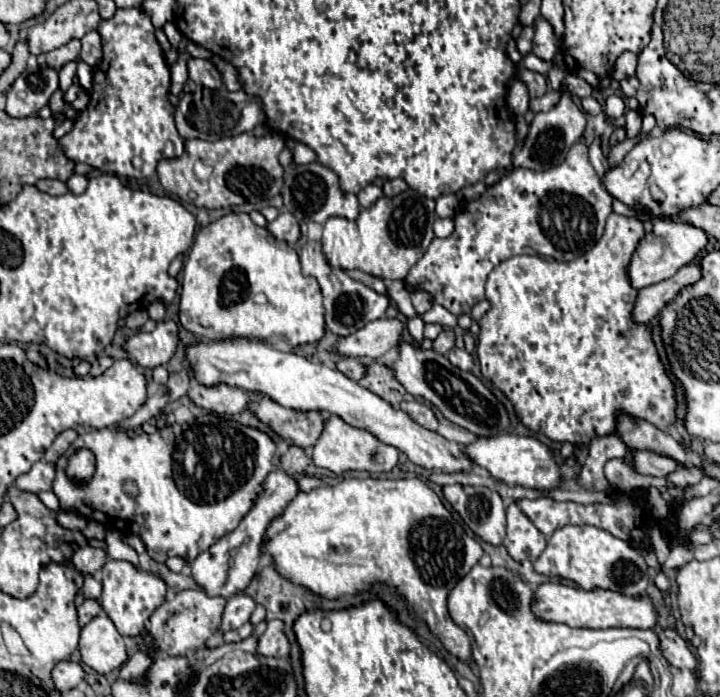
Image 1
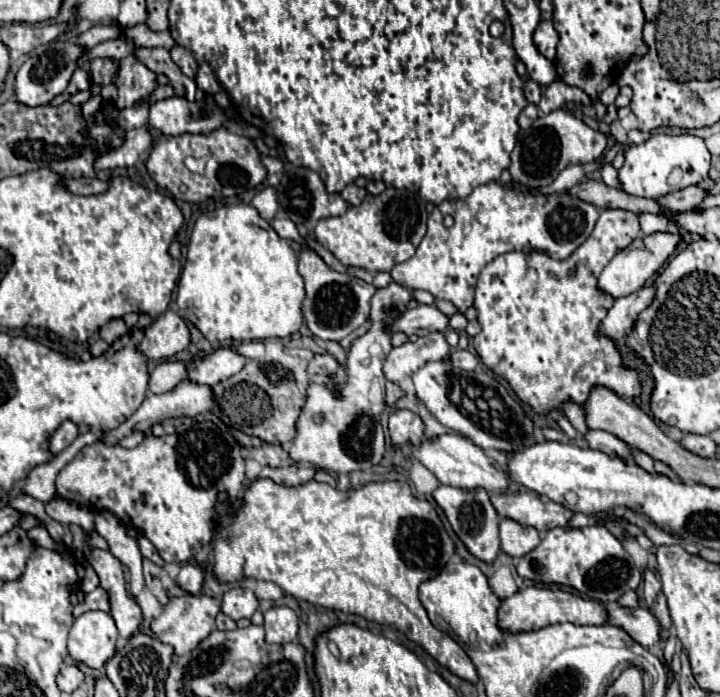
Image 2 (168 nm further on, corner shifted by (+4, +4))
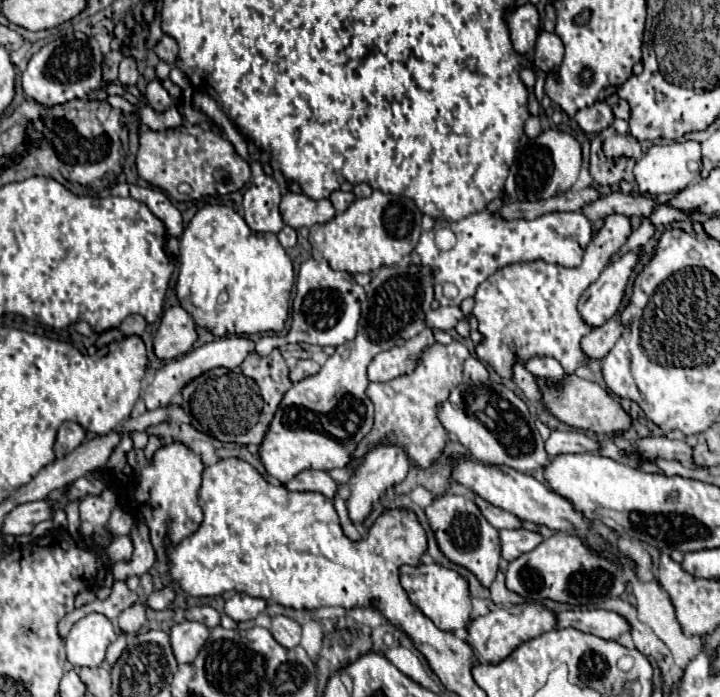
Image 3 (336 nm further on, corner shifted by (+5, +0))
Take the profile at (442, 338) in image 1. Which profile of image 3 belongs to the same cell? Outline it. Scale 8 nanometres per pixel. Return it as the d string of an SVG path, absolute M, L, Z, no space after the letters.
M424 328L418 336L410 338L404 346L394 346L386 352L380 352L370 368L368 368L368 378L372 382L388 382L404 374L412 374L420 362L420 356L426 348L434 344L434 334L430 328Z

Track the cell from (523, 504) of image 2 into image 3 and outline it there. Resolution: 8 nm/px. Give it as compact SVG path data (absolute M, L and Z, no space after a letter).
M478 496L474 498L474 502L478 504L478 508L482 510L482 514L486 516L486 520L494 528L498 528L498 530L502 530L502 528L522 528L522 520L520 518L514 518L514 514L510 514L510 512L506 512L502 508L490 506L490 502L486 502L486 500L478 498Z

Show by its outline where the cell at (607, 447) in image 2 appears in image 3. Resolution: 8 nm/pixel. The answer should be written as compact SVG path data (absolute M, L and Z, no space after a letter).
M568 430L568 432L552 432L546 440L546 452L554 458L558 454L570 452L600 452L600 442L588 438L584 432Z

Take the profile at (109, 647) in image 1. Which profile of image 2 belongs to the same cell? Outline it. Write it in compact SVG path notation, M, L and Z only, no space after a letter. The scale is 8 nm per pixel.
M101 610L85 612L71 626L67 650L77 662L87 664L89 668L103 668L115 654L117 638L119 632L111 614Z

